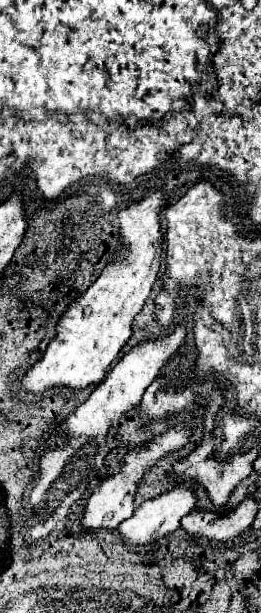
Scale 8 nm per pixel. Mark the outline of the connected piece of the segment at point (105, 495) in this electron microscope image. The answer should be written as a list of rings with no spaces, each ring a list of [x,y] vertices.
[[[177,426],[177,428],[171,428],[169,432],[165,432],[163,436],[155,438],[155,440],[149,442],[147,446],[141,446],[141,448],[137,448],[137,450],[131,450],[131,452],[127,454],[127,458],[123,460],[121,470],[119,470],[115,476],[103,480],[101,486],[99,486],[99,490],[91,494],[91,498],[89,498],[89,502],[87,502],[87,508],[85,508],[85,512],[83,512],[83,518],[81,518],[81,528],[83,528],[83,530],[99,530],[99,528],[115,530],[123,520],[127,520],[129,516],[133,516],[133,512],[135,512],[133,494],[135,494],[135,490],[137,490],[137,482],[145,476],[145,472],[147,472],[161,456],[165,456],[165,454],[169,454],[169,452],[175,452],[175,450],[179,450],[183,444],[187,444],[187,442],[189,442],[189,436],[191,436],[189,428]]]

